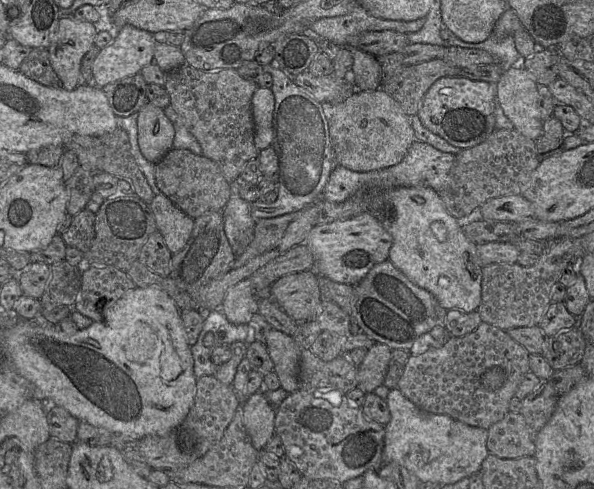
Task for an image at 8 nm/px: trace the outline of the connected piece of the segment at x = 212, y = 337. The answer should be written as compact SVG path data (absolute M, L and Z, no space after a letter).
M221 310L205 312L198 341L191 346L198 374L196 378L216 373L218 366L212 362L212 353L215 348L231 345L234 342L245 342L248 345L254 341L256 340L248 325L236 325L229 322Z

